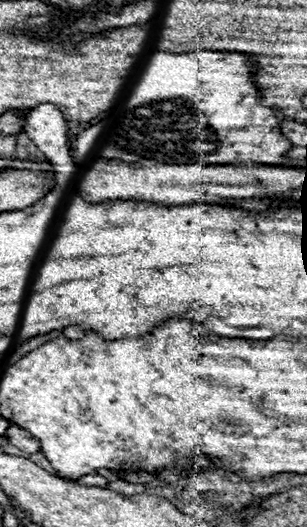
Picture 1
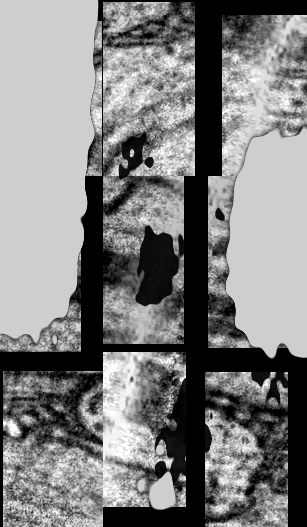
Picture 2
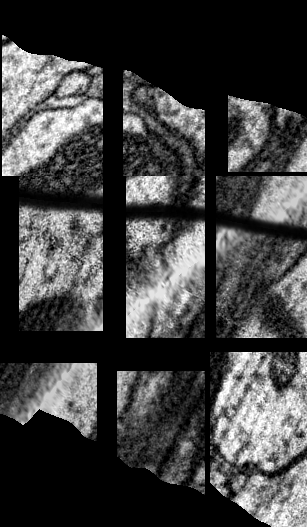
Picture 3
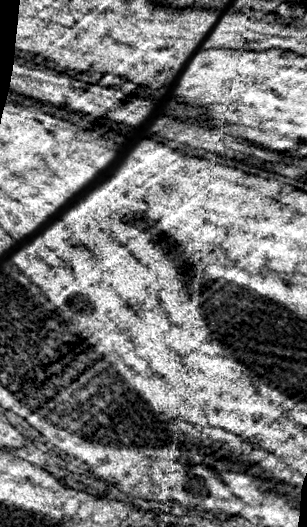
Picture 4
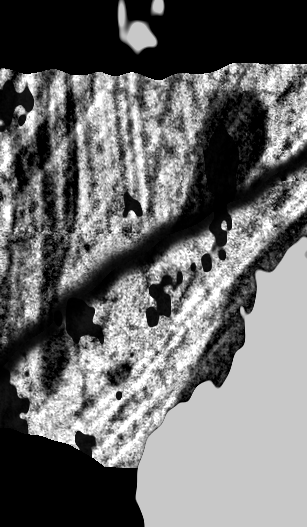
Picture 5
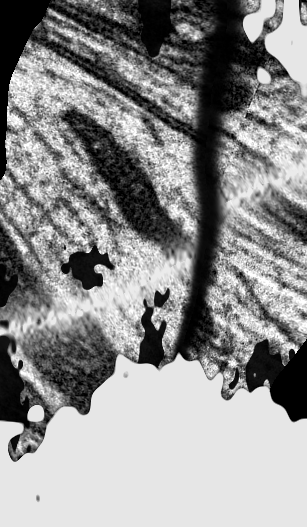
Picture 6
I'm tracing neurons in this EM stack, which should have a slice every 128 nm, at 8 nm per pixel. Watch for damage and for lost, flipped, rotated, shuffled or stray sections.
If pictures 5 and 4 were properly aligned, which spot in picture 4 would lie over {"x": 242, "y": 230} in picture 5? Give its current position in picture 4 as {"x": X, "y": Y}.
{"x": 133, "y": 357}

